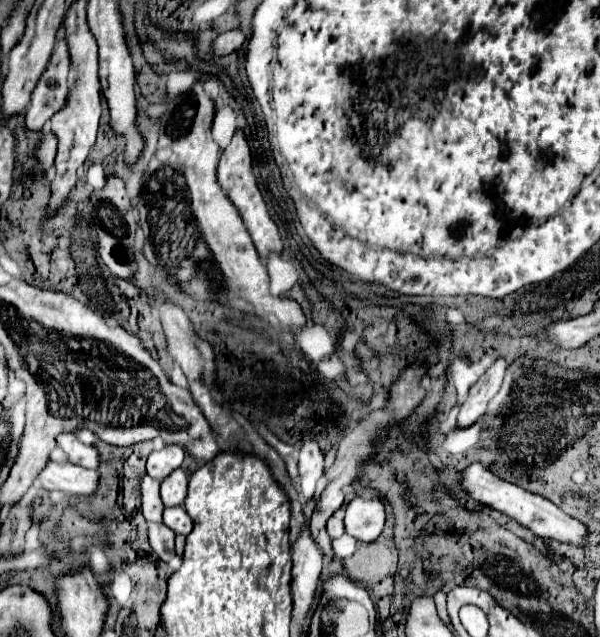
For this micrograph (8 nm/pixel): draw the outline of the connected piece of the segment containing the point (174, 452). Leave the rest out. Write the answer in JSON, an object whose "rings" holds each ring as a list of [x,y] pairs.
{"rings":[[[165,445],[161,451],[153,451],[147,459],[147,473],[163,481],[173,469],[183,463],[185,451],[181,445]]]}

